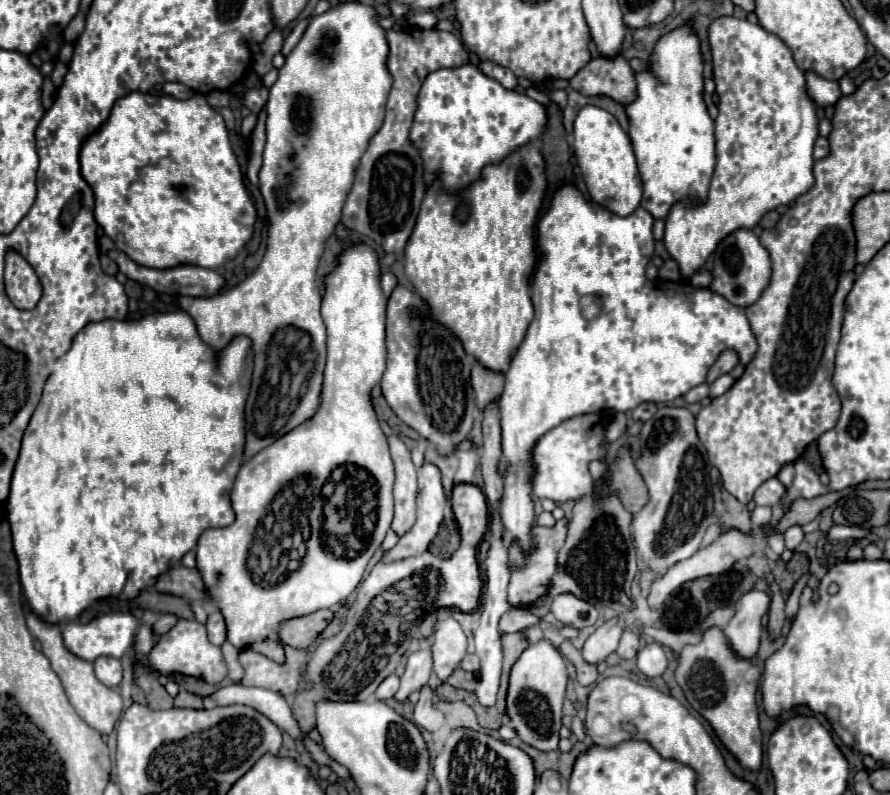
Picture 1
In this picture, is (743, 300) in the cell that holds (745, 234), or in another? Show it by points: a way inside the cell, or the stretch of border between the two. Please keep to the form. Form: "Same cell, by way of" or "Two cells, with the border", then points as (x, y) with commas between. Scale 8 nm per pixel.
Same cell, by way of (760, 273)

